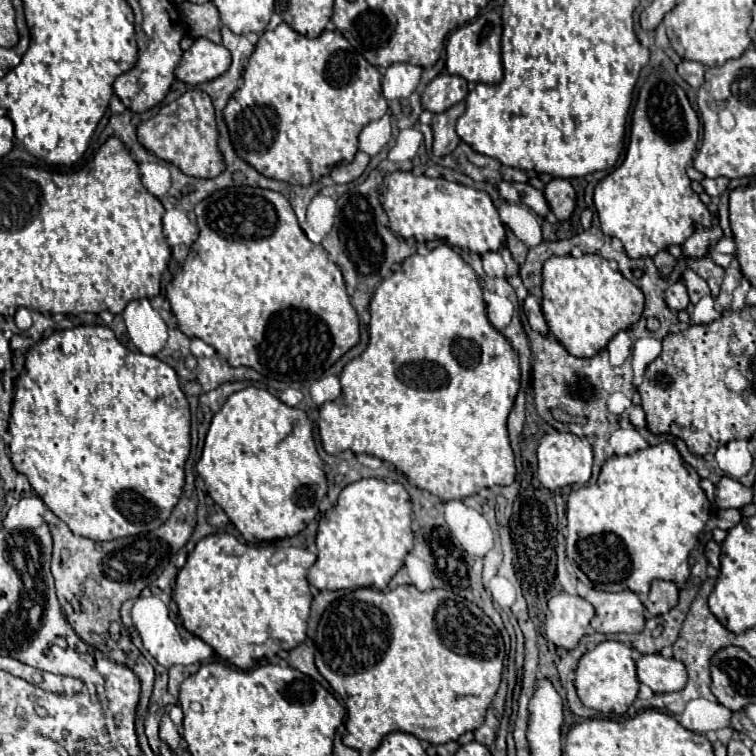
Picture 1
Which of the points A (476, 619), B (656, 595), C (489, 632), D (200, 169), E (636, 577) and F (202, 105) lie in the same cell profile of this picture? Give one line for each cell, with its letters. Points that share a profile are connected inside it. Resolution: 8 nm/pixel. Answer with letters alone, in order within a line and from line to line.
A C
B
D F
E

